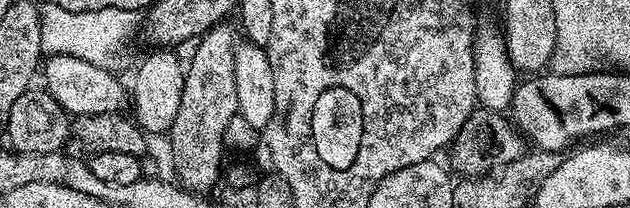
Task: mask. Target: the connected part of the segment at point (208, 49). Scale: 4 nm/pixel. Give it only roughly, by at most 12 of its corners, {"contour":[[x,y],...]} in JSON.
{"contour":[[228,24],[200,35],[170,129],[181,187],[221,181],[236,116]]}

